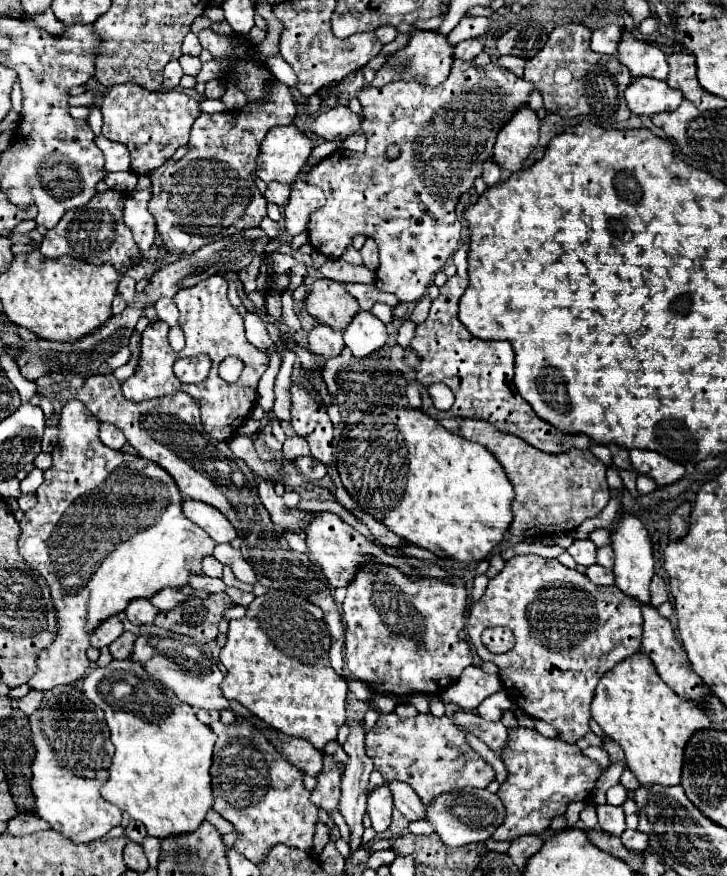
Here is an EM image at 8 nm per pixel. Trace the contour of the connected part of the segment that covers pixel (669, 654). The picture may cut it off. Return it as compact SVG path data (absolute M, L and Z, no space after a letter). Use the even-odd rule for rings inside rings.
M647 604L641 608L643 610L643 652L651 658L651 662L655 664L659 676L663 678L665 684L671 684L671 688L675 688L675 694L681 696L683 700L691 700L695 702L697 706L705 708L705 688L703 688L703 680L695 674L695 670L691 668L689 660L687 660L687 654L683 652L683 646L675 640L675 634L673 634L673 628L669 624L667 618L663 618L655 606Z

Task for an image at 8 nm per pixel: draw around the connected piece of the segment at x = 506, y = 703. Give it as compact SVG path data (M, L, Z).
M501 690L495 696L489 696L487 700L483 700L483 704L477 708L477 714L483 720L499 720L503 712L509 708L511 708L511 698L507 696L505 690Z

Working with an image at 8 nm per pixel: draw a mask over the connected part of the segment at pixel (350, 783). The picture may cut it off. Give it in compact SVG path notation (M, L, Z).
M355 720L351 726L349 726L349 736L347 736L347 742L343 744L343 750L345 754L349 756L347 760L347 766L345 766L345 772L343 772L343 780L341 780L341 800L339 800L339 812L341 816L345 818L347 826L349 826L349 832L351 832L351 840L349 840L349 856L353 856L359 846L361 846L361 836L363 836L363 814L367 810L367 784L369 784L369 774L373 772L371 768L371 758L363 752L363 740L365 740L365 726L363 726L363 720Z

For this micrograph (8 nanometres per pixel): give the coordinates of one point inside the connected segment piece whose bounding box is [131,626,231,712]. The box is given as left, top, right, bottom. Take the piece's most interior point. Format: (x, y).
(188, 668)

